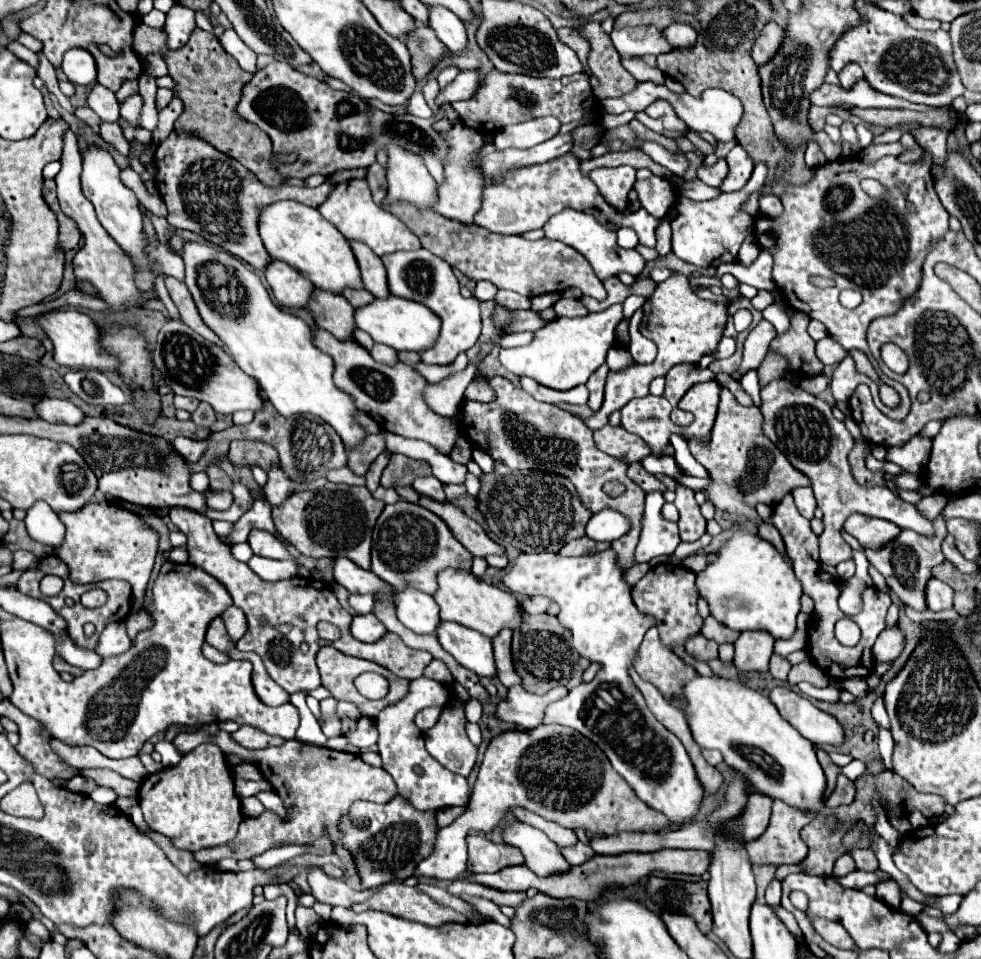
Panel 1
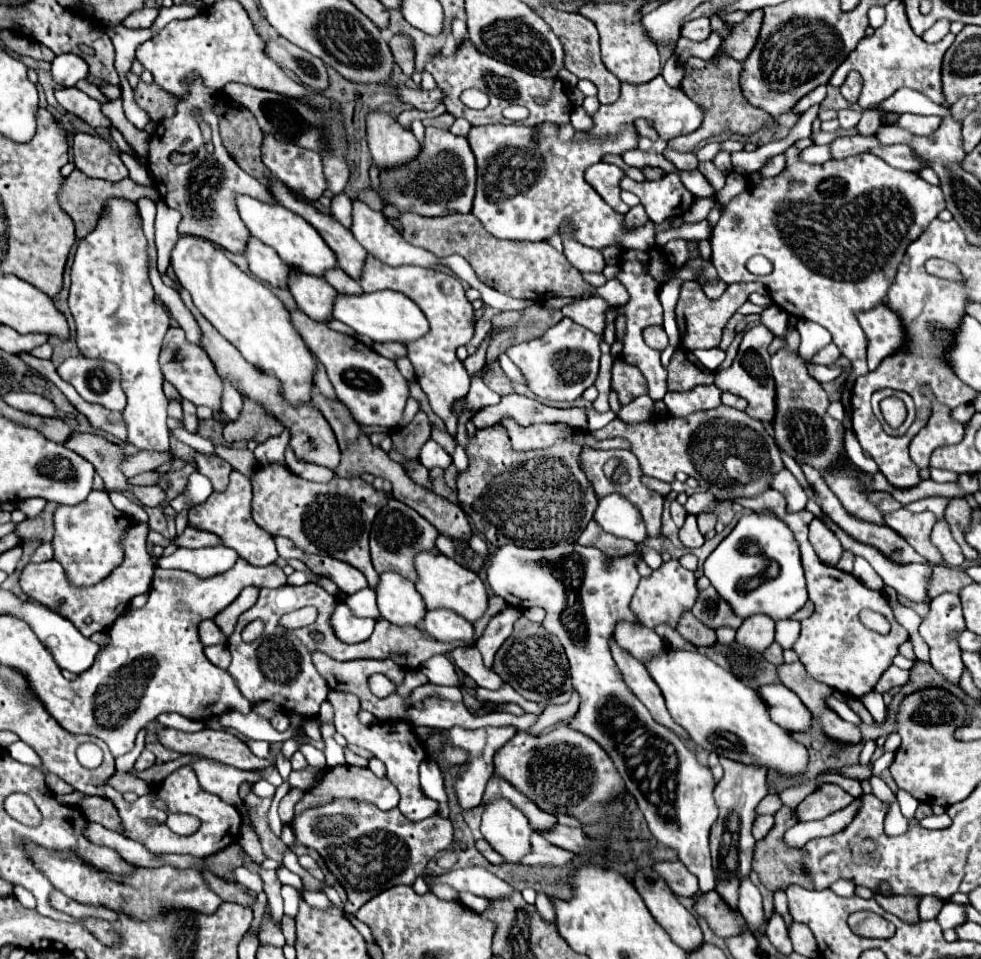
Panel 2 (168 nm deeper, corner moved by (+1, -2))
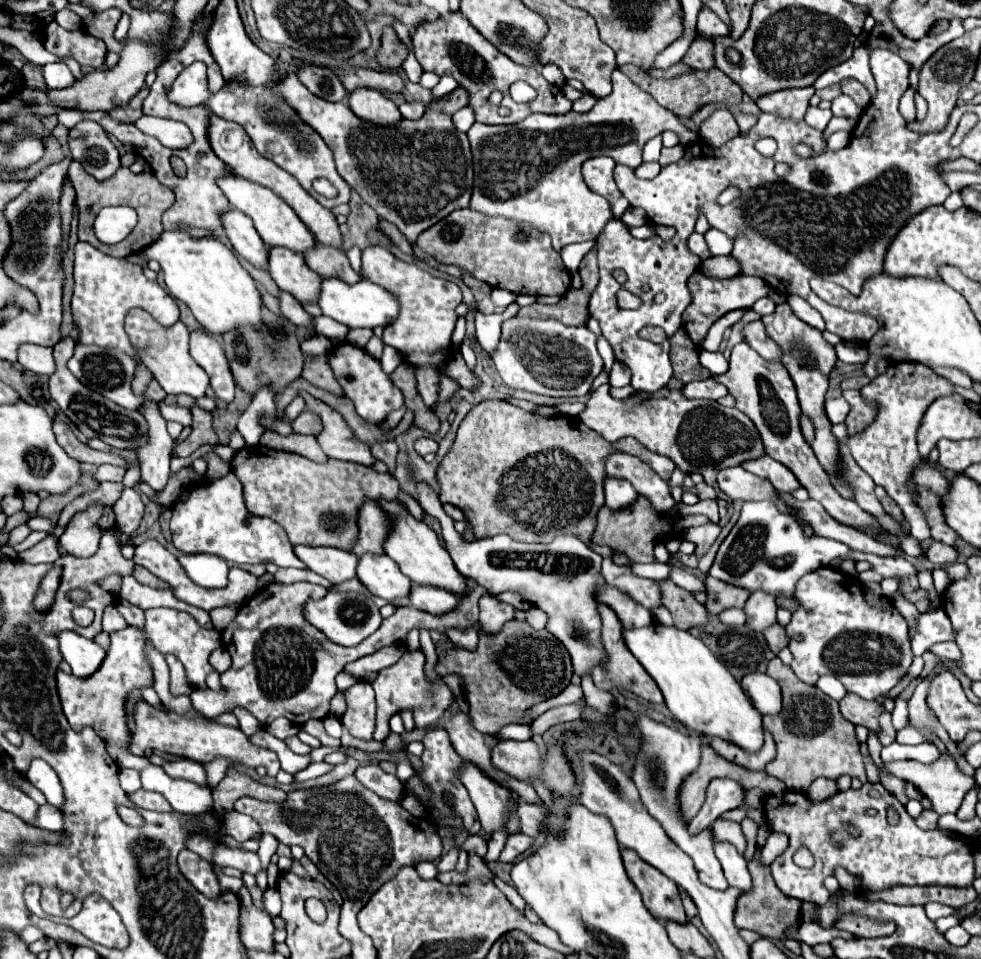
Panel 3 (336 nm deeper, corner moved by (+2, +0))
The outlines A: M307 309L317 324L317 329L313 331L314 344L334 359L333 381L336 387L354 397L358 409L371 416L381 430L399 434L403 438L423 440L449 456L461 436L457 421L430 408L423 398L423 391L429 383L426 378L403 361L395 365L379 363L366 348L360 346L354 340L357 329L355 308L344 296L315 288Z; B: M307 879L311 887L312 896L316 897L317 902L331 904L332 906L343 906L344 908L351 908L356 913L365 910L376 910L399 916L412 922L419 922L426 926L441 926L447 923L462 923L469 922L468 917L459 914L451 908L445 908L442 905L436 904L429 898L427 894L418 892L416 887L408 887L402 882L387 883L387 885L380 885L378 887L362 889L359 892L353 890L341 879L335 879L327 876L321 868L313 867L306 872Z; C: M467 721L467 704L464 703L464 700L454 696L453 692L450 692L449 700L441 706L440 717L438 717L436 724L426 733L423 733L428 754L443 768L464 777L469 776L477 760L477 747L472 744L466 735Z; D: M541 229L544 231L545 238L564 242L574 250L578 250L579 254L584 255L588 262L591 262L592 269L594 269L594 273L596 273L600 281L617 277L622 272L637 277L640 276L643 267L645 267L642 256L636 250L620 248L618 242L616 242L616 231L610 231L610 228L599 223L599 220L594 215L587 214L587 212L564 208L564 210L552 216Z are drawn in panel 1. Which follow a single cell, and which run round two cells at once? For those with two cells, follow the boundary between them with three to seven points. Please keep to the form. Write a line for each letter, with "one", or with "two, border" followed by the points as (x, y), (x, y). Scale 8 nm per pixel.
A: two, border (317, 329), (321, 328), (329, 331), (338, 340), (353, 339)
B: two, border (386, 885), (367, 900), (355, 902), (351, 907)
C: one
D: one

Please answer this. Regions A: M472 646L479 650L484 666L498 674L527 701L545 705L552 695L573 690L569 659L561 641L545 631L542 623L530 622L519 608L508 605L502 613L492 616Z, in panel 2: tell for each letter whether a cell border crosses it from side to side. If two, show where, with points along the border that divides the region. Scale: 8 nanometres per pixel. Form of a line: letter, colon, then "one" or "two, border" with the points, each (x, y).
A: two, border (522, 615), (514, 622), (511, 633), (495, 652), (490, 665), (491, 668)

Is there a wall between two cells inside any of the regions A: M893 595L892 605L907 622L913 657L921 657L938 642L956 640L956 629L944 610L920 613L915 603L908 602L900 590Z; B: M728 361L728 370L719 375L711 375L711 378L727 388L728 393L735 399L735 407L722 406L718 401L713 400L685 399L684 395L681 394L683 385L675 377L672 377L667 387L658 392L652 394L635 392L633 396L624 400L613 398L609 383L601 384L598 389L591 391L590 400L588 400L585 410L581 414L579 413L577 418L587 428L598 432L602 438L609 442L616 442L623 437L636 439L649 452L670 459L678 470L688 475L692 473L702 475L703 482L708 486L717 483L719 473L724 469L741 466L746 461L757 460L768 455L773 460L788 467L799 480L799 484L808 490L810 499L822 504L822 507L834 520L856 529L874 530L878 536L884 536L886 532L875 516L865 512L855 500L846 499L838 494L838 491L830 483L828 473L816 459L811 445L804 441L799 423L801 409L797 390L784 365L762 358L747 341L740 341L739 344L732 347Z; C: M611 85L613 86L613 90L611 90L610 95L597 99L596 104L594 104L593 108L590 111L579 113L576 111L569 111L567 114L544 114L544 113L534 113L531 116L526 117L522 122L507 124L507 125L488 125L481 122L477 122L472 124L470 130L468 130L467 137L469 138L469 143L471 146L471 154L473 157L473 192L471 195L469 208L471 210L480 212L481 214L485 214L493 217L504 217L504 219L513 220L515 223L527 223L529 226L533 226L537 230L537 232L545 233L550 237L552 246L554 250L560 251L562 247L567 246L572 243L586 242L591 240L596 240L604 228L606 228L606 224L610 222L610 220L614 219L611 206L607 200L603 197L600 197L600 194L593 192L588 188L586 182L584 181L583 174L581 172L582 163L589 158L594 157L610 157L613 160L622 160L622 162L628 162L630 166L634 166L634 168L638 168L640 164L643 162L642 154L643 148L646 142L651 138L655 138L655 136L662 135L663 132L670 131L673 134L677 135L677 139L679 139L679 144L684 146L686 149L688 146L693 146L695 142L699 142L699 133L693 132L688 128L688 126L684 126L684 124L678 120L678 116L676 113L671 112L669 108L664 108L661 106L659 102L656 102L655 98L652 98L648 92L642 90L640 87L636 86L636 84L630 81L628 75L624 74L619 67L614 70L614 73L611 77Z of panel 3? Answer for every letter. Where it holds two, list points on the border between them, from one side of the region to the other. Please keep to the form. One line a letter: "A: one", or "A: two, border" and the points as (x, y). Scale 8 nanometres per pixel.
A: two, border (921, 613), (917, 618), (916, 631), (912, 639)
B: two, border (734, 407), (745, 413), (753, 423), (762, 440), (766, 454)
C: one

